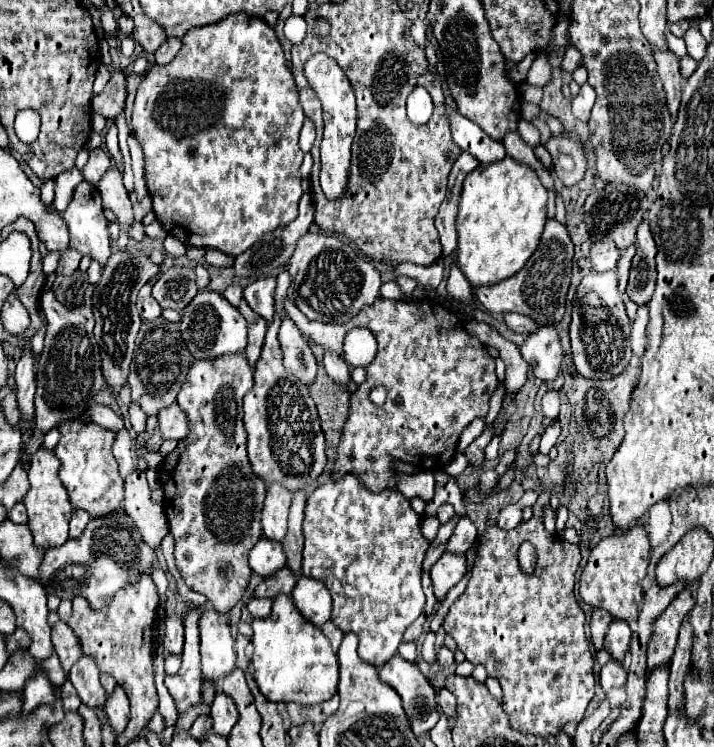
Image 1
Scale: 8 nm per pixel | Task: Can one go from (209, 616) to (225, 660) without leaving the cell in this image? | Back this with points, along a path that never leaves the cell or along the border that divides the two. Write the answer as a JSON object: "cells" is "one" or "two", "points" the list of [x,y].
{"cells":"one","points":[[213,638]]}

